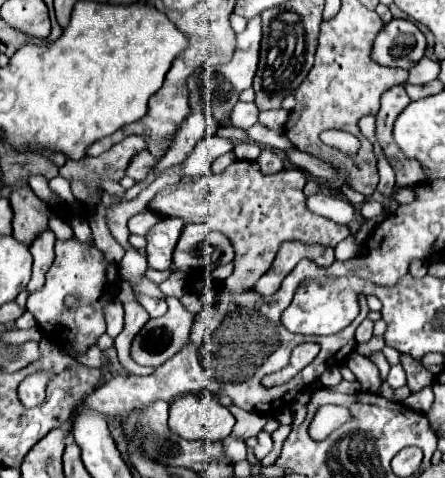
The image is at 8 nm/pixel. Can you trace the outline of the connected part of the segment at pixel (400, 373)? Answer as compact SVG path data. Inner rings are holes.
M400 364L392 366L392 368L390 368L390 374L388 374L388 378L386 378L386 382L388 382L392 388L400 388L400 386L404 384L404 368L402 368Z

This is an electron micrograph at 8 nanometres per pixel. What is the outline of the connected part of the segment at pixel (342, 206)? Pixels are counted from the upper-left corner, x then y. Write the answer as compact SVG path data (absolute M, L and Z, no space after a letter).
M312 194L306 198L306 204L314 214L332 218L338 224L350 224L350 220L354 218L352 204L334 194Z

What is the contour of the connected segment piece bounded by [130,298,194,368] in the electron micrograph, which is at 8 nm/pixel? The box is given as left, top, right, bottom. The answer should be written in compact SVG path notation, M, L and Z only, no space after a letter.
M168 298L168 312L160 318L150 318L134 338L130 354L142 366L160 366L172 358L190 336L194 314L190 314L178 298Z

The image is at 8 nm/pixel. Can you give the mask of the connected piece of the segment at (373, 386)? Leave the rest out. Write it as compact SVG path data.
M352 352L346 358L344 364L354 372L356 380L360 382L360 386L362 386L364 392L378 392L382 380L380 380L380 374L378 374L376 364L370 358L366 358L366 356L358 354L358 352Z

